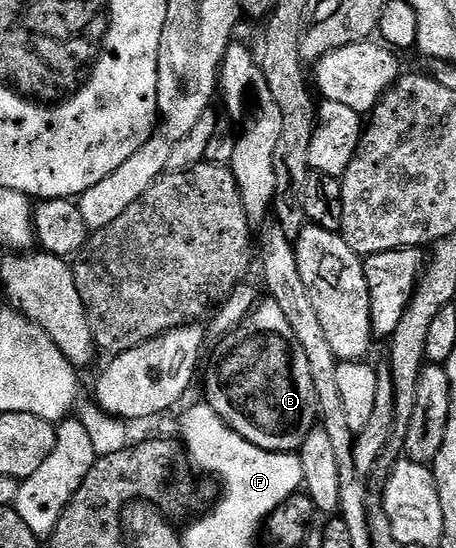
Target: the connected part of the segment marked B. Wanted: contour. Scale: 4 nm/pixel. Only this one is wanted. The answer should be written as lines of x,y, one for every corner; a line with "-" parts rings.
263,300
252,312
250,317
244,319
244,323
240,323
238,329
233,329
228,336
221,338
217,342
218,345
214,349
214,354
210,357
210,366
205,366
204,377
206,373
206,397
205,404
216,411
216,415
220,415
220,419
224,419
224,423
232,431
236,431
244,439
248,439
248,443
252,443
261,449
267,449
269,453
298,453
301,450
304,439
308,439
308,435
319,424
318,416
318,392
316,391
316,383
312,383
312,371
308,367
308,355
304,355
304,347
300,347
300,339
296,339
296,334
292,332
292,326
288,323
288,319
284,319
284,314
280,312
280,307
276,307
276,303
272,300

